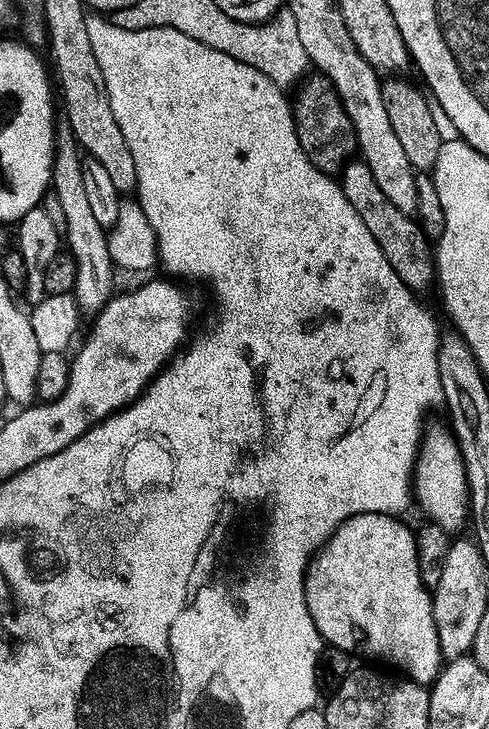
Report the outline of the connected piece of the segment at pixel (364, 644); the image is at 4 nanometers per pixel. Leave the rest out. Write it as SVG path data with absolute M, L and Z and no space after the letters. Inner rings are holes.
M363 512L342 521L312 557L304 574L304 589L310 618L314 618L314 626L325 645L349 654L361 652L376 660L389 660L404 668L400 670L409 680L432 682L440 675L442 657L438 630L434 626L432 592L420 577L416 532L408 529L400 518L387 512Z

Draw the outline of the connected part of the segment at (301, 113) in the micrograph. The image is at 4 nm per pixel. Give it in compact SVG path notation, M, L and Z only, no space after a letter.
M321 74L312 75L299 85L300 93L297 94L296 100L294 96L298 142L319 172L336 174L353 159L357 151L356 131L348 117L349 109L340 95L333 90L331 82Z

